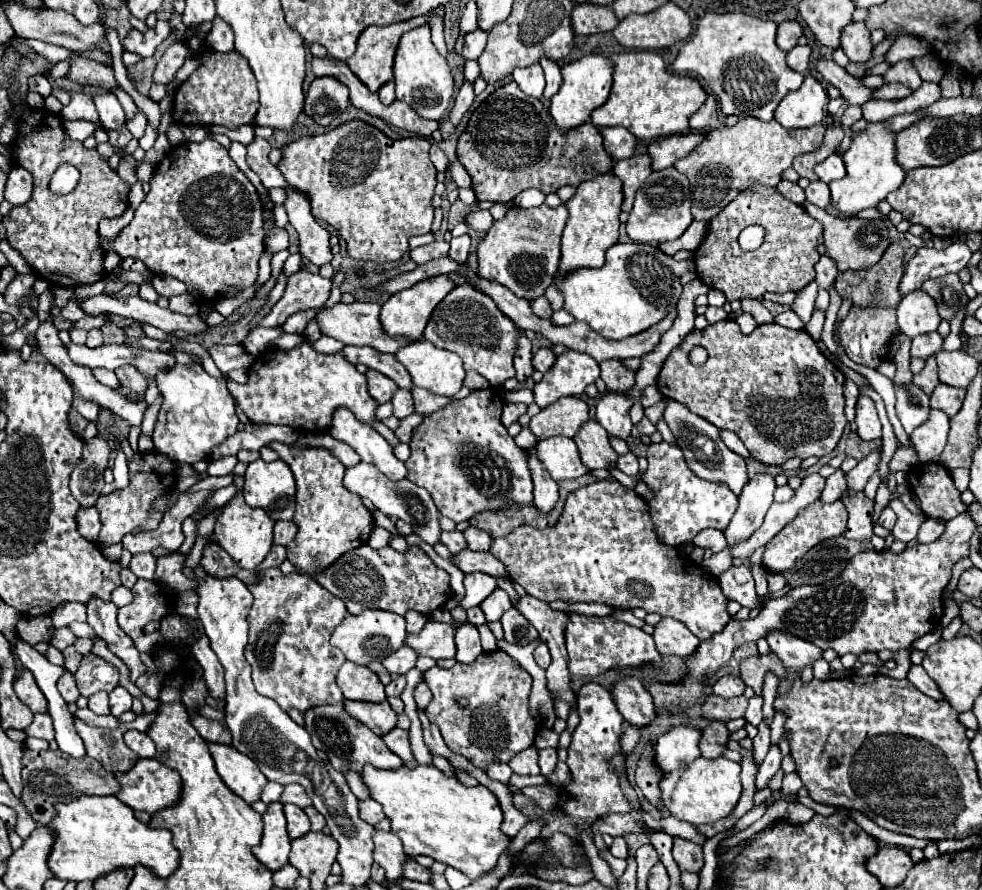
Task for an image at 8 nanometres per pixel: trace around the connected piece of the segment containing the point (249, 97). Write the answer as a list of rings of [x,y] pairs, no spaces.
[[[206,50],[204,64],[176,90],[172,116],[176,124],[184,126],[220,124],[234,130],[248,124],[256,116],[258,106],[256,80],[248,62],[236,50],[228,54],[214,54],[212,50]]]

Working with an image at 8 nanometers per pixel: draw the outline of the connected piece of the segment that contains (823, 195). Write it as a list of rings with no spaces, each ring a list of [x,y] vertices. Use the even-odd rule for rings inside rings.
[[[816,180],[816,182],[810,182],[810,186],[806,188],[806,200],[810,200],[812,204],[820,206],[820,208],[828,208],[830,204],[830,190],[828,190],[828,184]]]

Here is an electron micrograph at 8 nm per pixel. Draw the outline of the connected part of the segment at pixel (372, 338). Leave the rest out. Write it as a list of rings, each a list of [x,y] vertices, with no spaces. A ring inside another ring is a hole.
[[[338,302],[334,308],[330,310],[322,310],[316,320],[320,322],[320,328],[322,328],[322,334],[326,336],[332,336],[344,344],[352,344],[352,346],[370,346],[378,352],[384,352],[384,354],[396,354],[402,346],[408,346],[412,340],[410,338],[394,338],[394,336],[388,336],[382,328],[382,322],[380,322],[380,304],[362,304],[362,302],[352,302],[352,304],[342,304]]]

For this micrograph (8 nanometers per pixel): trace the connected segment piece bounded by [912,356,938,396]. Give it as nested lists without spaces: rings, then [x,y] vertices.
[[[934,356],[928,358],[926,368],[924,368],[920,374],[916,374],[916,376],[912,378],[912,382],[930,396],[930,392],[932,392],[934,386],[938,384],[938,374],[936,374],[936,360],[934,360]]]

